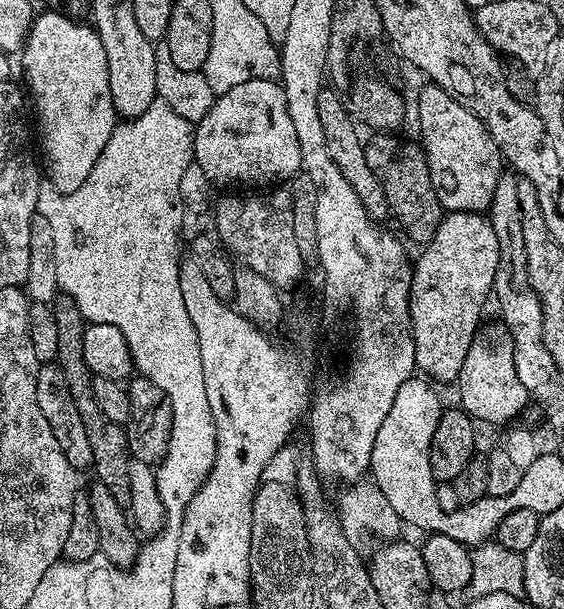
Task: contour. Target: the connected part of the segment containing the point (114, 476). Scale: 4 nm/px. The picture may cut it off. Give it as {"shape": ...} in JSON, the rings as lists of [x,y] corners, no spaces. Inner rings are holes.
{"shape":[[[67,296],[57,297],[54,309],[58,320],[58,356],[56,362],[64,369],[66,384],[70,384],[74,404],[78,404],[78,416],[82,416],[82,424],[86,428],[86,437],[90,440],[92,466],[94,471],[96,470],[95,477],[102,484],[106,484],[106,488],[110,488],[110,492],[114,492],[114,500],[118,500],[120,506],[131,507],[128,436],[117,423],[111,422],[106,416],[102,416],[102,408],[98,408],[98,400],[94,400],[94,392],[92,391],[94,376],[82,354],[86,325],[84,317],[80,314],[76,303]]]}

